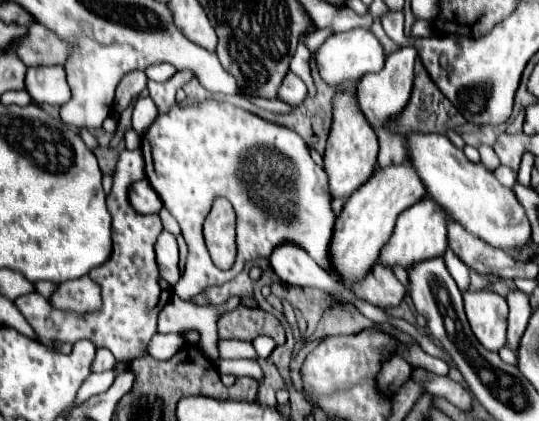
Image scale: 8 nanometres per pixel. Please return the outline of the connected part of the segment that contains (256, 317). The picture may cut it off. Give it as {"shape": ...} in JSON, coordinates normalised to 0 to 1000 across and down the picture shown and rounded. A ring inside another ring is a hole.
{"shape":[[[443,724],[432,739],[421,739],[403,762],[406,800],[414,805],[447,805],[469,810],[481,796],[514,800],[514,819],[529,815],[529,786],[518,758],[488,734]]]}

